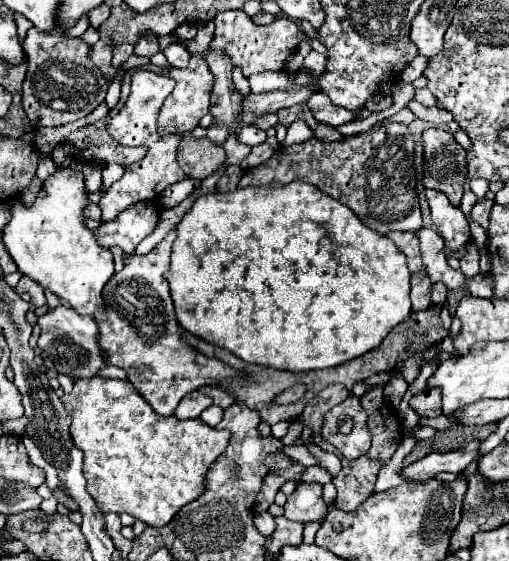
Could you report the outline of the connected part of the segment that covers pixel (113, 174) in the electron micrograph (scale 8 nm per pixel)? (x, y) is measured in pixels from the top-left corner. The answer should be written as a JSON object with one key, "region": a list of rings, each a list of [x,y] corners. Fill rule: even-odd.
{"region":[[[116,163],[108,164],[102,168],[101,197],[105,195],[103,192],[106,192],[114,182],[123,176],[125,169],[126,166]]]}

